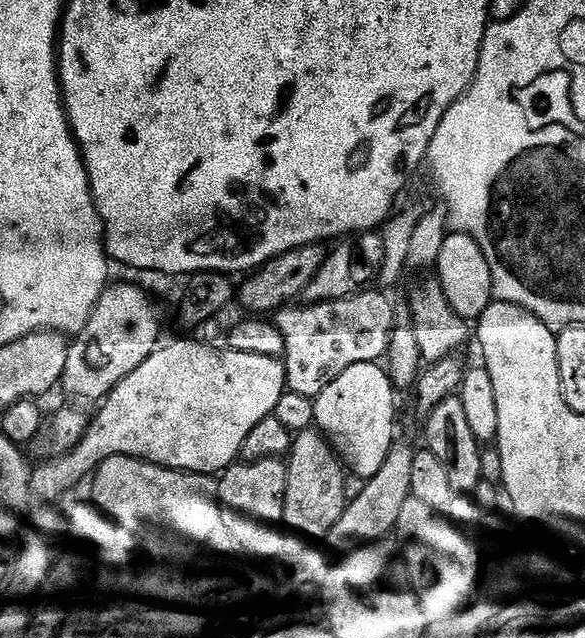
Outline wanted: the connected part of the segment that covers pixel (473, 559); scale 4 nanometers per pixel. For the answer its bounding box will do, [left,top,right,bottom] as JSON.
[397,497,481,620]

